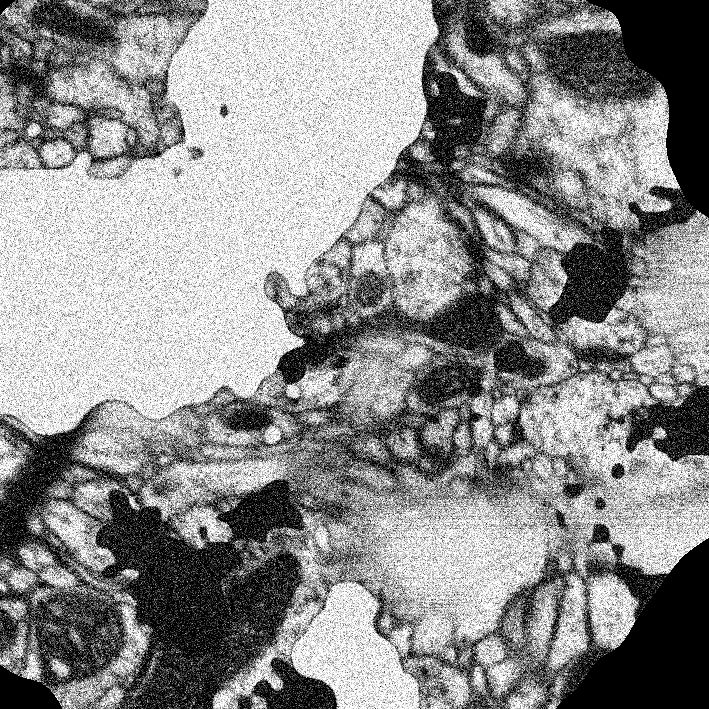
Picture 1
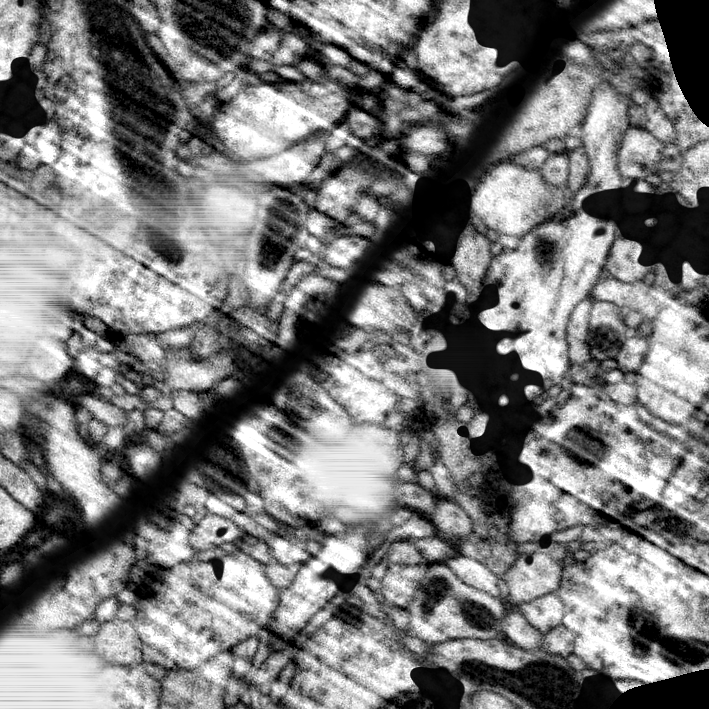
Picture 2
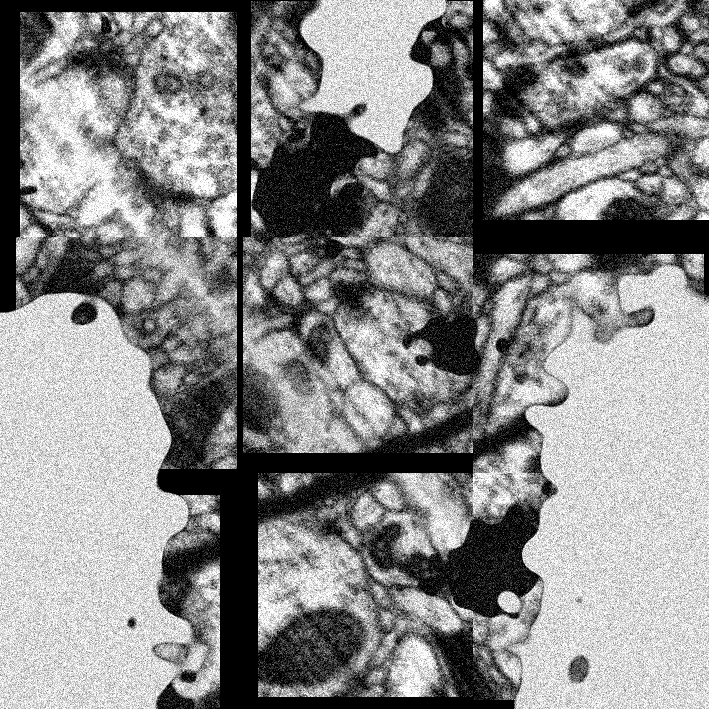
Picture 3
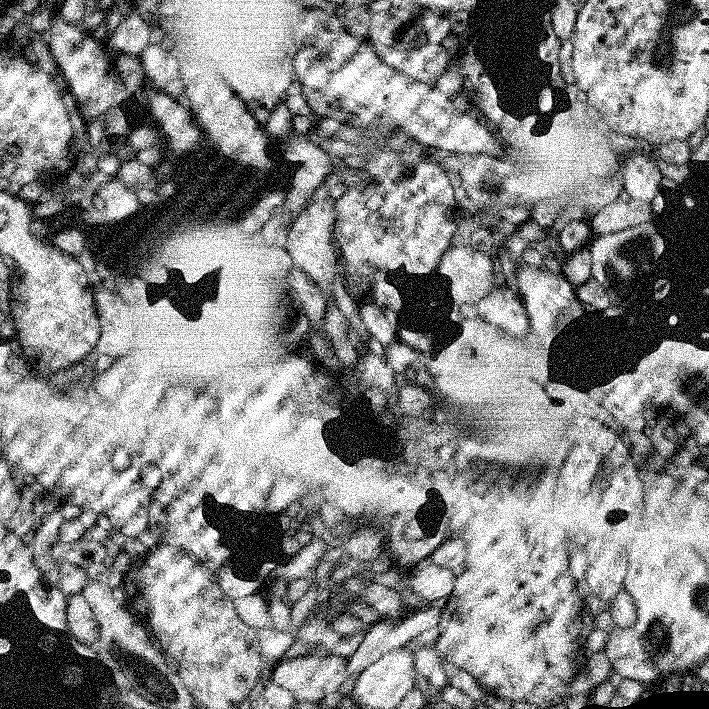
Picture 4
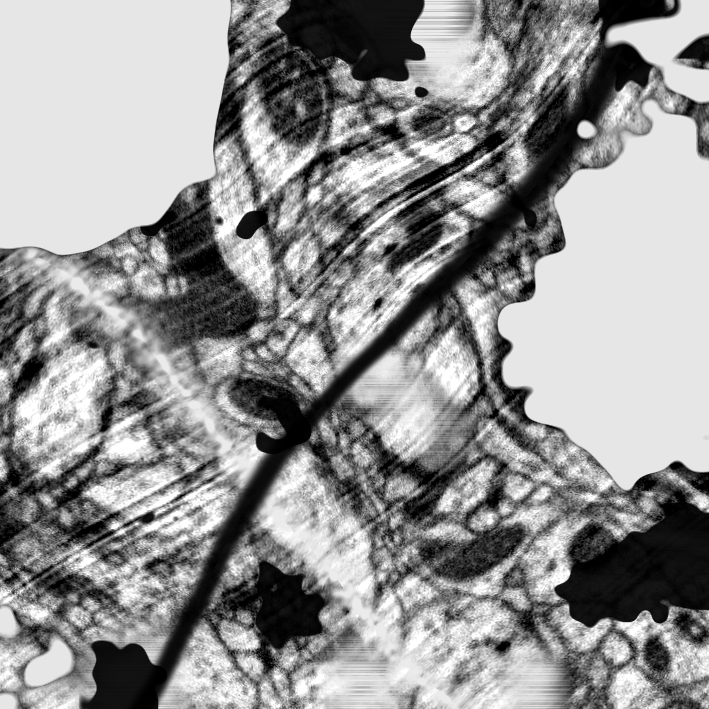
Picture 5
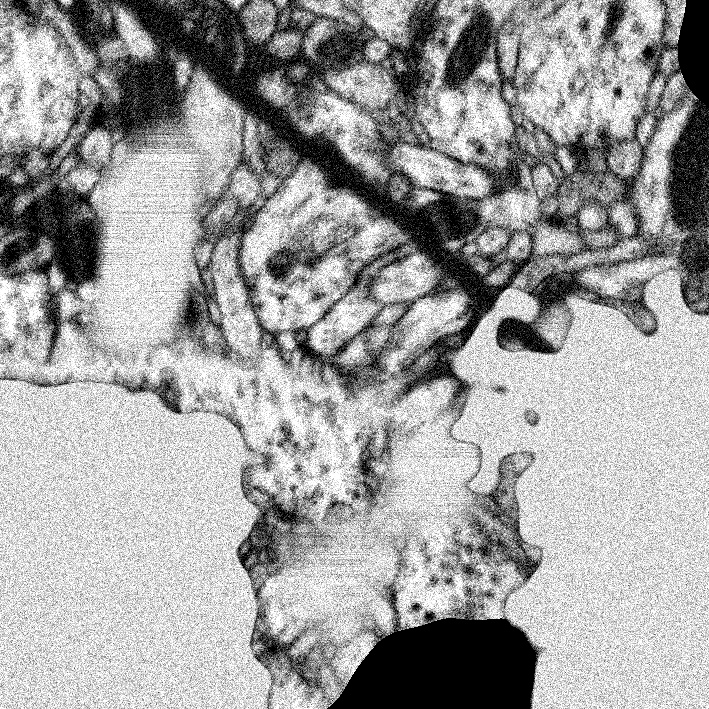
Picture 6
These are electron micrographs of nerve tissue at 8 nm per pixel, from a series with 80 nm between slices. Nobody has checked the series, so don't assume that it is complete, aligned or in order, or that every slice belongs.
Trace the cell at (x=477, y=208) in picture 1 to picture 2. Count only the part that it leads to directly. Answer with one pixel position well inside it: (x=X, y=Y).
(x=290, y=552)

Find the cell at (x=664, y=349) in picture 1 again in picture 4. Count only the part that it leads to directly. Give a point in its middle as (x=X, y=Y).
(x=606, y=573)

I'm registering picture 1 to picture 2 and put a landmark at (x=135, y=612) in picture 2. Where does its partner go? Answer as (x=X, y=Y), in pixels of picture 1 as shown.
(x=618, y=361)

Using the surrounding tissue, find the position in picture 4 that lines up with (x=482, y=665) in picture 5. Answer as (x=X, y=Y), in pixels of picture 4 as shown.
(x=529, y=585)

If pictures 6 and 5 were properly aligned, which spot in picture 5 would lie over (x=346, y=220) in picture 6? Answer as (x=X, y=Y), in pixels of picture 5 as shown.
(x=397, y=297)

